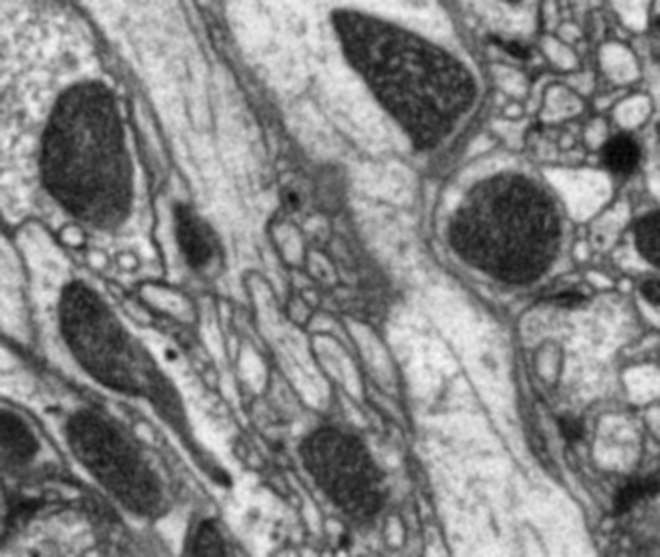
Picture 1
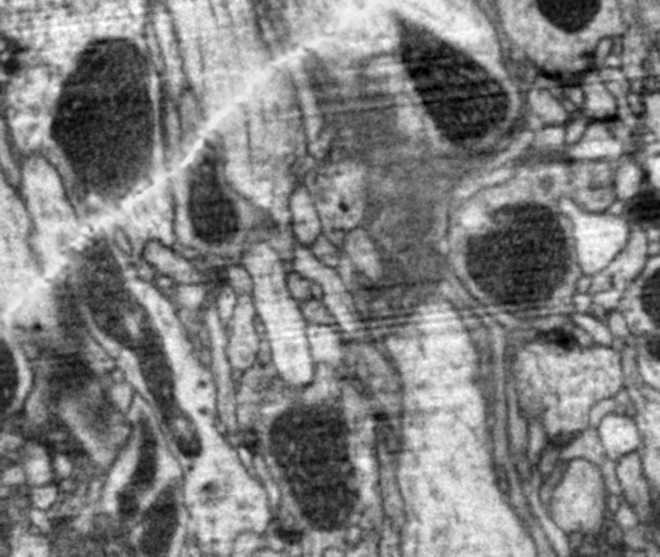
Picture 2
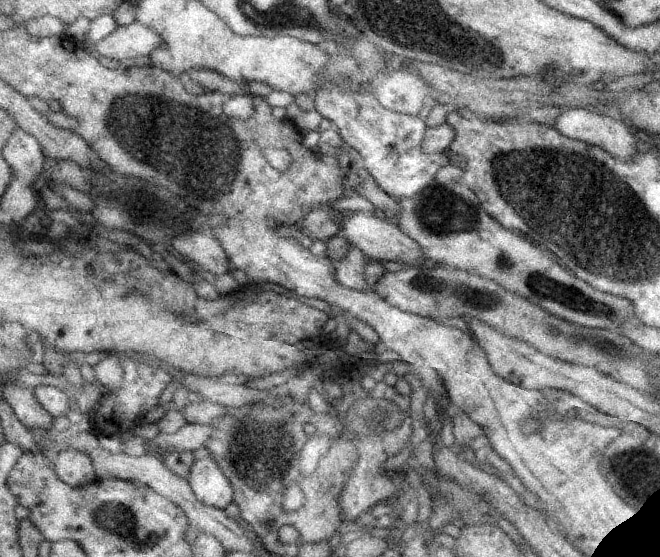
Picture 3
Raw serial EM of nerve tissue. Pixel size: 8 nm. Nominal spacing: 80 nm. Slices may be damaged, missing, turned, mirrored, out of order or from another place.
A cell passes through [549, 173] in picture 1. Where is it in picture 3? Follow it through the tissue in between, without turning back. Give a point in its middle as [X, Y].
[210, 485]

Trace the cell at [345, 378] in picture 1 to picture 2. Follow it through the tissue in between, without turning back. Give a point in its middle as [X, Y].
[324, 342]

